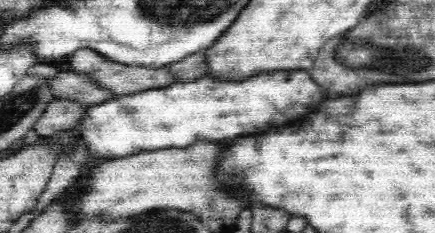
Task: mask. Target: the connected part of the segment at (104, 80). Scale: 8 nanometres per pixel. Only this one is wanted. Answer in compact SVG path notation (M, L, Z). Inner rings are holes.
M79 48L77 52L73 52L67 64L69 65L69 71L86 74L92 82L96 82L97 86L111 92L114 90L114 94L117 94L117 96L130 95L149 89L160 89L175 84L174 74L171 74L166 67L127 66L110 61L102 54L89 48Z

